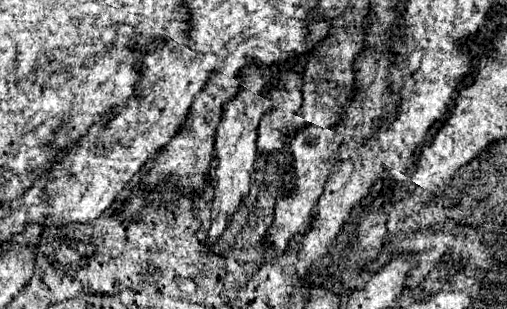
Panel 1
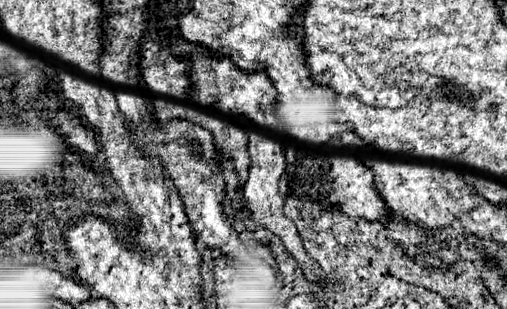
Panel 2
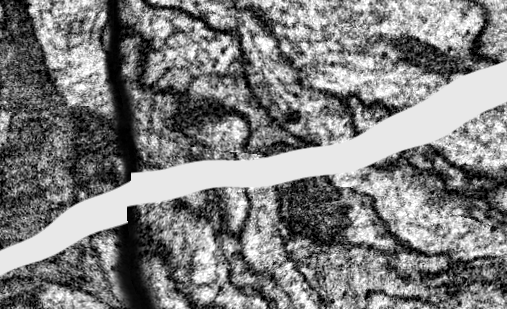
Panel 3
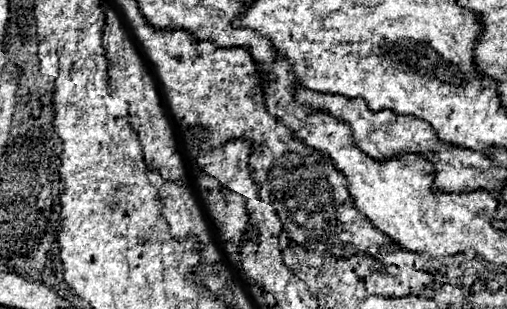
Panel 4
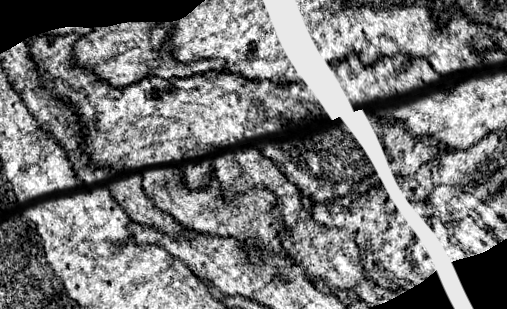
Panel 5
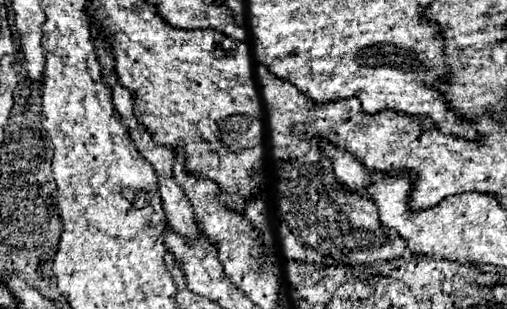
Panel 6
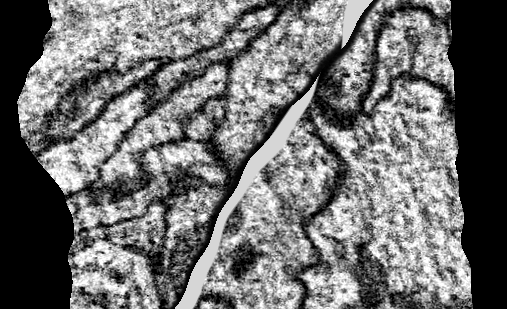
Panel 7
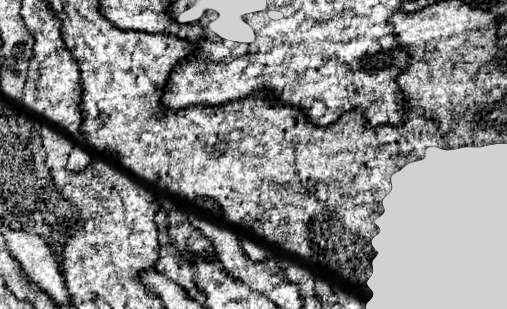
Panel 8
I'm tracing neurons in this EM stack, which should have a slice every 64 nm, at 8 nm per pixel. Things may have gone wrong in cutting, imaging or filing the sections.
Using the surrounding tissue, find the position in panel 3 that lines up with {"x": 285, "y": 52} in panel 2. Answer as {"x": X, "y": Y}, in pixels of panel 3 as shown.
{"x": 259, "y": 19}

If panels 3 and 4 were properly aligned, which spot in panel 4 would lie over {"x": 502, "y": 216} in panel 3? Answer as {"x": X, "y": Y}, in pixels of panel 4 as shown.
{"x": 502, "y": 208}

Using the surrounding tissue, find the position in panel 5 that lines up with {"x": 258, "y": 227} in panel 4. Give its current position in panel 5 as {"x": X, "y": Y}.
{"x": 274, "y": 191}

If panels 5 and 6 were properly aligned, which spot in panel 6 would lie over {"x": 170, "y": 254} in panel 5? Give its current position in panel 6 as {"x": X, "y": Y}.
{"x": 160, "y": 230}

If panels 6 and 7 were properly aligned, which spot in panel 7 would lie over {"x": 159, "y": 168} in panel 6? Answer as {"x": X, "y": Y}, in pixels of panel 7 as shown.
{"x": 231, "y": 43}

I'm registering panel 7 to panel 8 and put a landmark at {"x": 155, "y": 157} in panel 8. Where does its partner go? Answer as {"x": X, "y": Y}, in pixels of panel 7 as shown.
{"x": 263, "y": 66}

